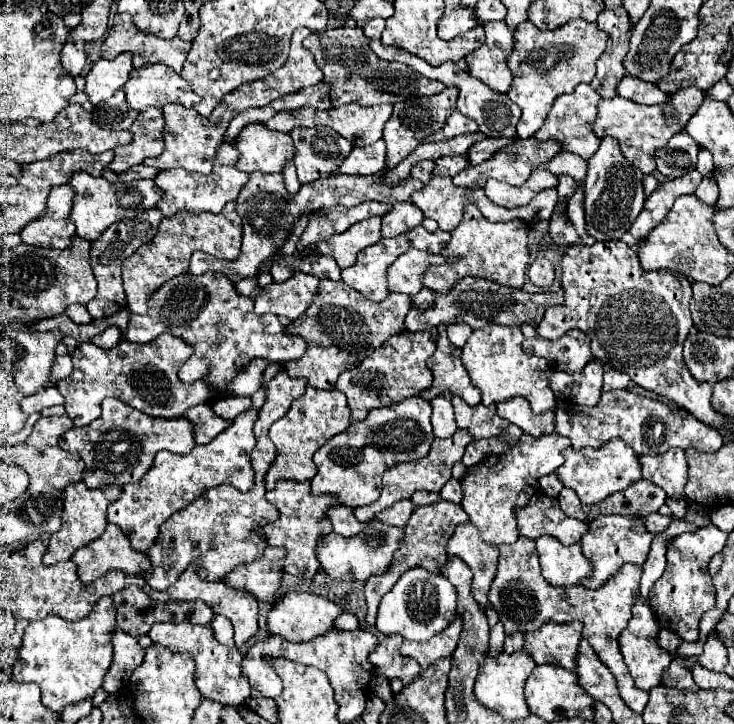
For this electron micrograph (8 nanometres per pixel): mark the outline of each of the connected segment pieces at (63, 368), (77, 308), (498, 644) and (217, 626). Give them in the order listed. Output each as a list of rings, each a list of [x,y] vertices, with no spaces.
[[[70,355],[56,357],[56,361],[54,361],[54,365],[52,365],[52,377],[50,377],[50,383],[48,383],[48,385],[54,385],[54,383],[60,381],[60,379],[66,379],[70,373],[72,373]]]
[[[70,305],[70,307],[66,309],[66,315],[68,315],[72,321],[76,321],[76,323],[90,323],[90,321],[92,321],[92,317],[90,317],[90,313],[86,311],[84,305]]]
[[[496,623],[492,629],[490,629],[490,657],[498,657],[502,653],[502,643],[504,643],[504,627],[502,623]]]
[[[216,615],[216,617],[212,619],[210,627],[212,627],[212,631],[214,631],[214,637],[220,639],[222,645],[234,645],[234,641],[232,641],[234,629],[232,629],[232,623],[230,623],[226,617]]]

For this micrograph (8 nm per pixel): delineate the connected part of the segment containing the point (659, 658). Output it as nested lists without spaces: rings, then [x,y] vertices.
[[[638,597],[636,605],[632,607],[632,619],[630,619],[628,627],[620,633],[618,643],[620,643],[620,651],[624,655],[624,661],[626,661],[628,669],[630,669],[630,675],[632,675],[636,687],[644,689],[644,691],[650,691],[652,687],[660,685],[662,673],[672,663],[672,655],[666,649],[660,649],[660,645],[658,645],[658,629],[660,629],[660,625],[656,621],[656,615],[644,603],[644,599]]]

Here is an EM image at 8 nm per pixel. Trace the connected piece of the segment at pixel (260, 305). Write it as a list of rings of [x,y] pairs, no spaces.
[[[298,271],[286,283],[270,283],[262,291],[258,291],[254,297],[254,311],[258,315],[274,313],[282,319],[296,321],[300,315],[306,313],[312,297],[316,297],[318,285],[318,277]]]

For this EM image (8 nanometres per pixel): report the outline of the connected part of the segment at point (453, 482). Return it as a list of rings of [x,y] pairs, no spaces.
[[[452,477],[452,479],[444,485],[444,489],[440,491],[440,495],[442,495],[442,499],[452,501],[452,503],[458,505],[458,503],[462,501],[462,487],[460,487],[460,481]]]

